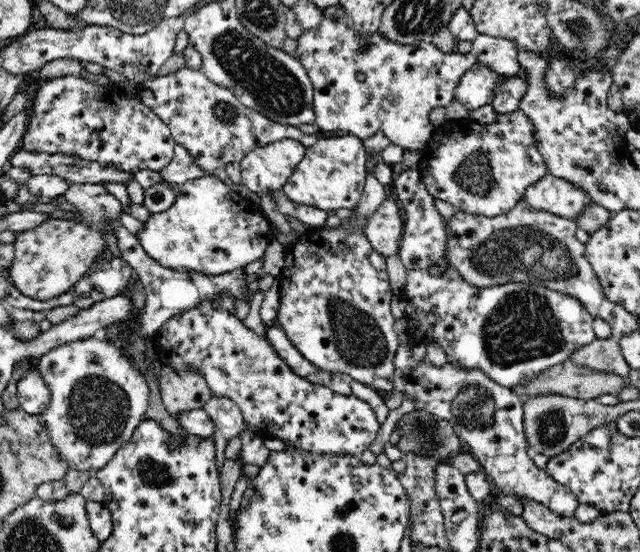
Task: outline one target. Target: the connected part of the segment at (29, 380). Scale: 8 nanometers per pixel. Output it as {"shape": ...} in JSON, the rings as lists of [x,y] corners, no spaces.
{"shape":[[[36,366],[18,380],[16,394],[20,408],[28,414],[40,417],[50,408],[50,387]]]}

